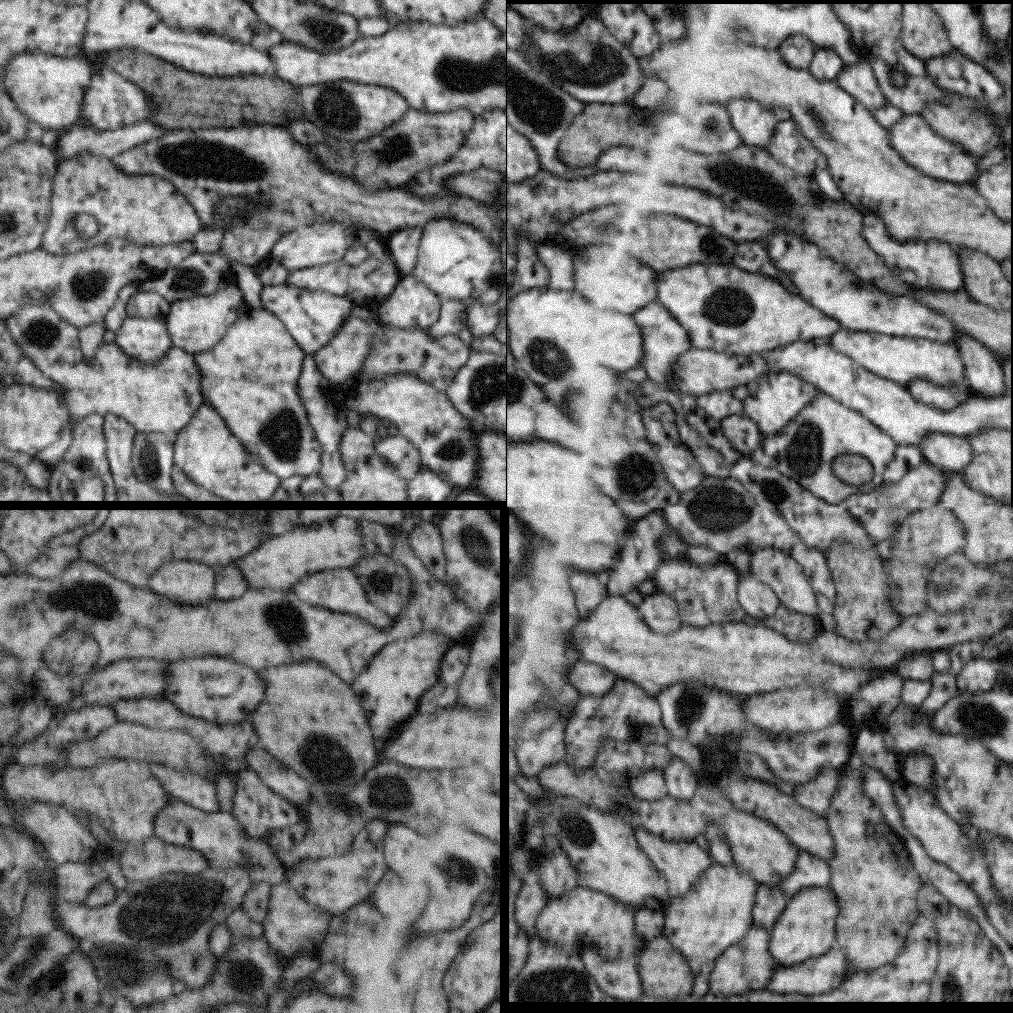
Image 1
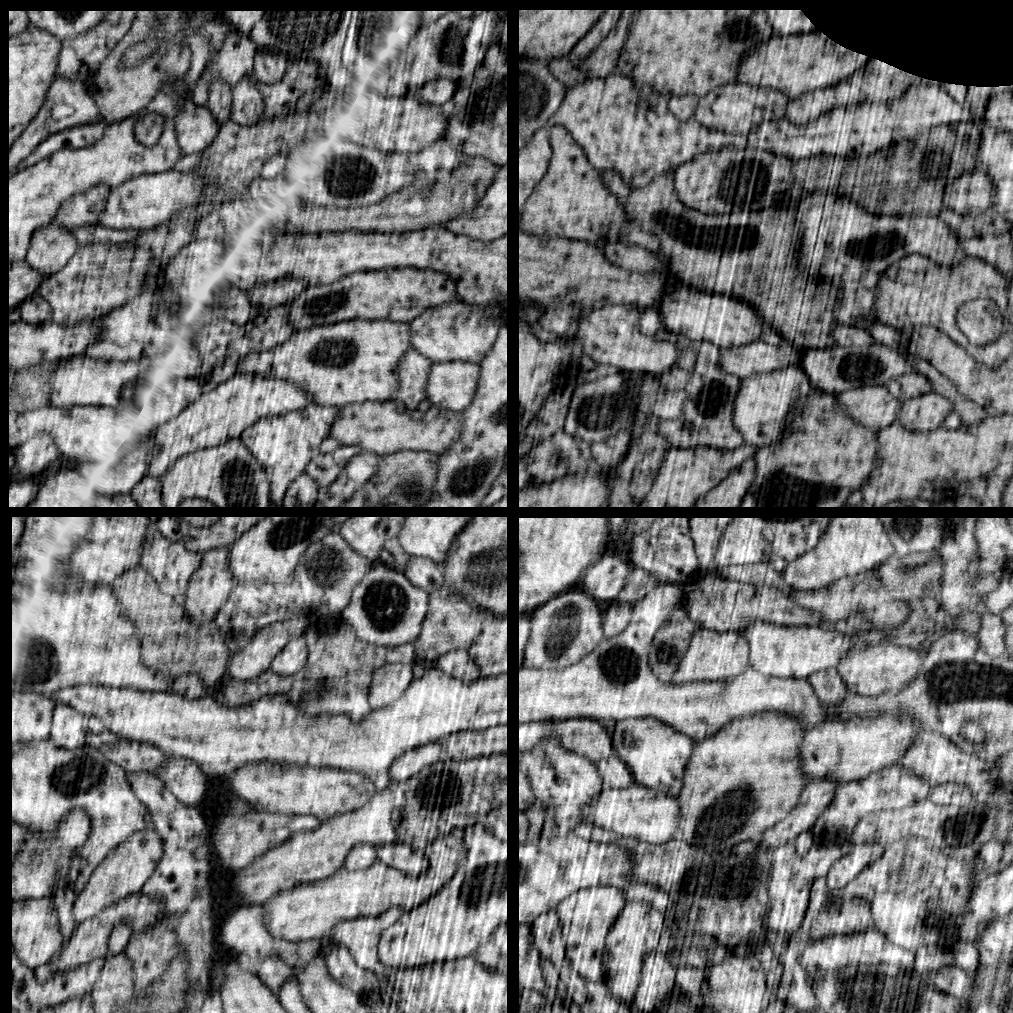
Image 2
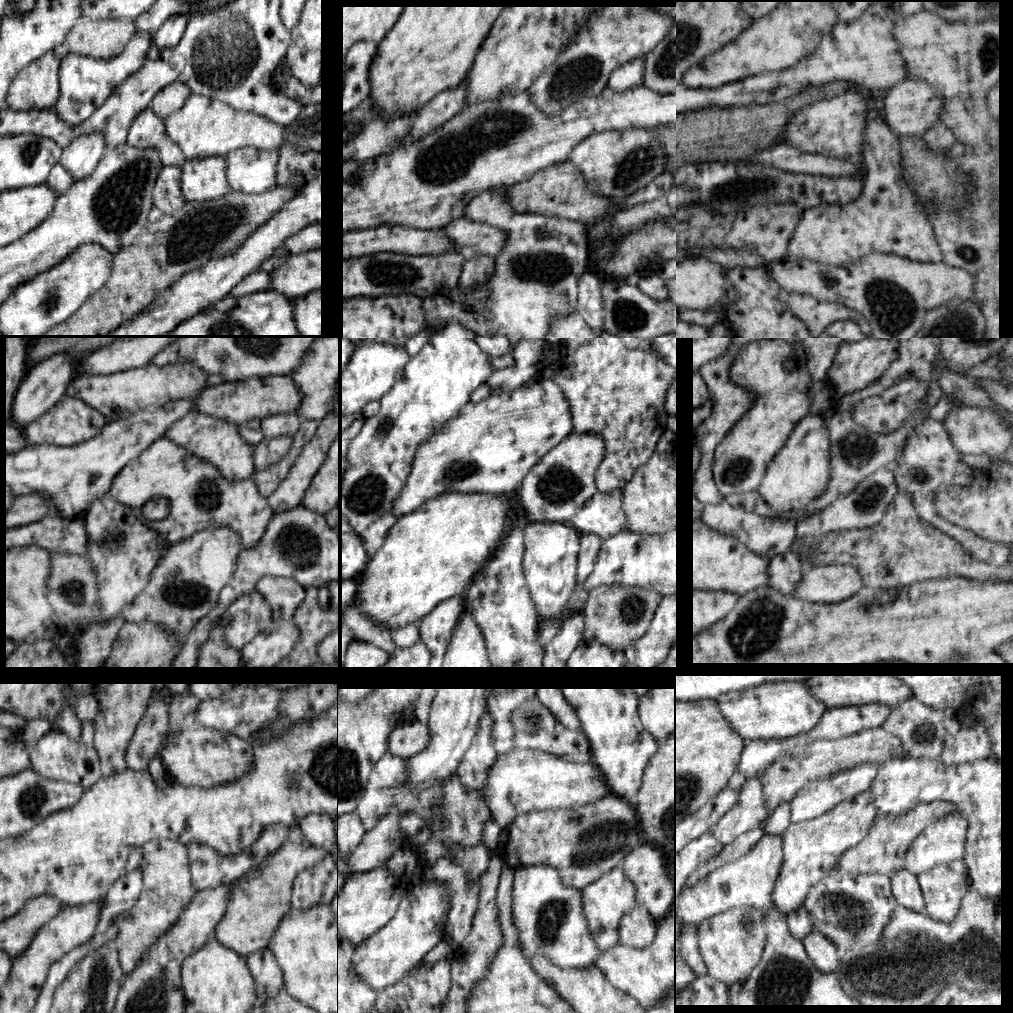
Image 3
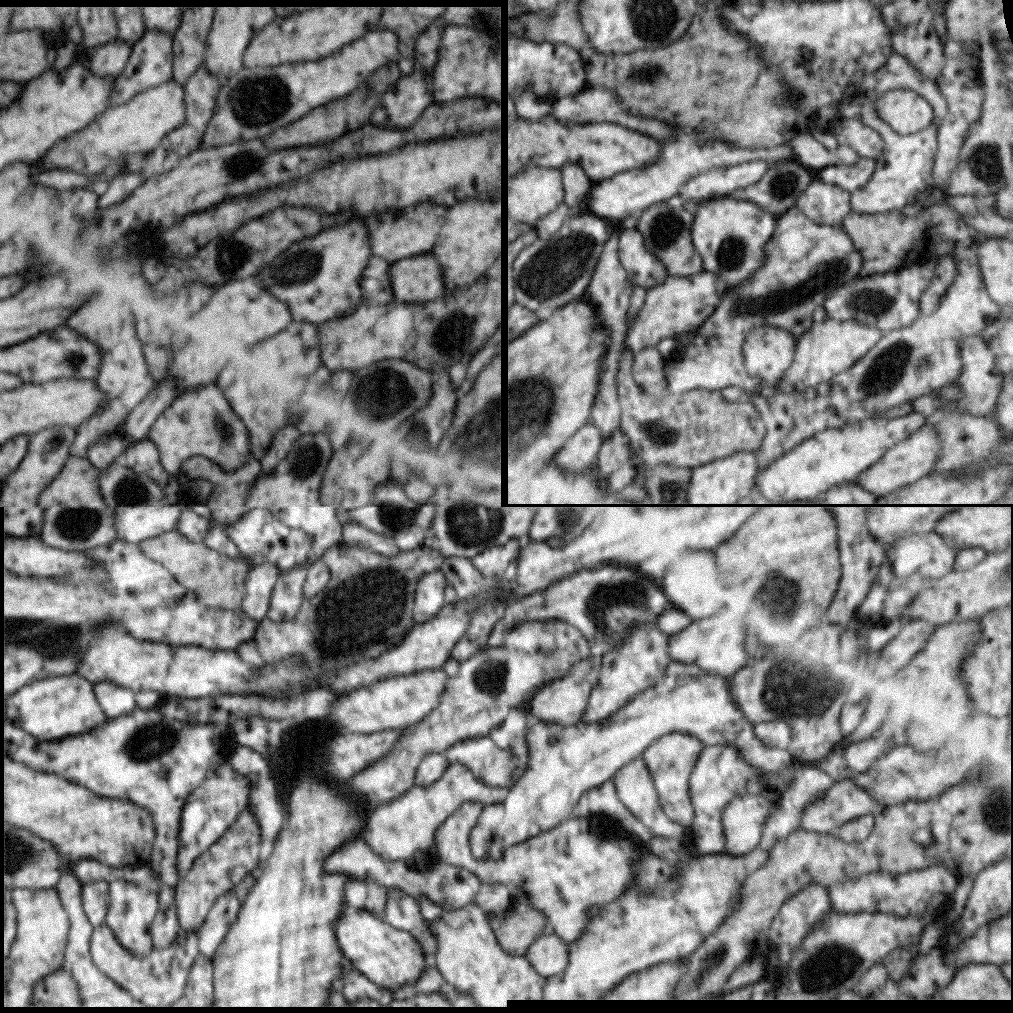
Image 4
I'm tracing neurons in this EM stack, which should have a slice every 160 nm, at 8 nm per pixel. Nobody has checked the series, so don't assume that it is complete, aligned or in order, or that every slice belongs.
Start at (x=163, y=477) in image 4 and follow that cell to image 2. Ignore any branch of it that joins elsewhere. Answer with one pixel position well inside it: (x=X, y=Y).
(x=146, y=492)

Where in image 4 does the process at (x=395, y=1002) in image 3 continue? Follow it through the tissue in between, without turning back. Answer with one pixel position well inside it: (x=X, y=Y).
(x=547, y=955)

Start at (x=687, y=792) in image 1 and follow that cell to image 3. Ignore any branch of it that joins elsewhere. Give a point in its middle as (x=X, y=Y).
(x=348, y=832)

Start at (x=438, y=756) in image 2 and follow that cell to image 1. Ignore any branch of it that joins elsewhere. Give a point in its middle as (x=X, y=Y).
(x=627, y=712)

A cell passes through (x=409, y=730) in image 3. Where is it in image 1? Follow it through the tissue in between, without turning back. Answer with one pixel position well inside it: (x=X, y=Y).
(x=591, y=680)

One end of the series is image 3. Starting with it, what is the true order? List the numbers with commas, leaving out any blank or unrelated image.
3, 1, 2, 4

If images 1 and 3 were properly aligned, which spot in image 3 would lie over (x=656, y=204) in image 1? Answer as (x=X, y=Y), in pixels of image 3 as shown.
(x=308, y=239)

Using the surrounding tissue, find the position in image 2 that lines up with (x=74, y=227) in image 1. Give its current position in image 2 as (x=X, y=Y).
(x=987, y=314)

